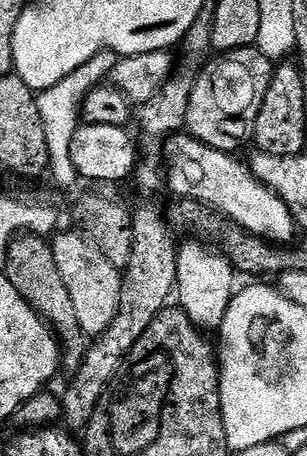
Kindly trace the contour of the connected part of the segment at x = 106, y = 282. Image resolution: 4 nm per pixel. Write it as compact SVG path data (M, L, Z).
M60 232L51 239L54 264L58 264L58 272L62 272L62 281L70 292L82 332L95 340L106 332L106 328L110 328L114 316L118 314L118 300L122 296L122 270L110 264L110 260L106 260L106 256L102 256L102 252L92 247L79 232L71 233Z

